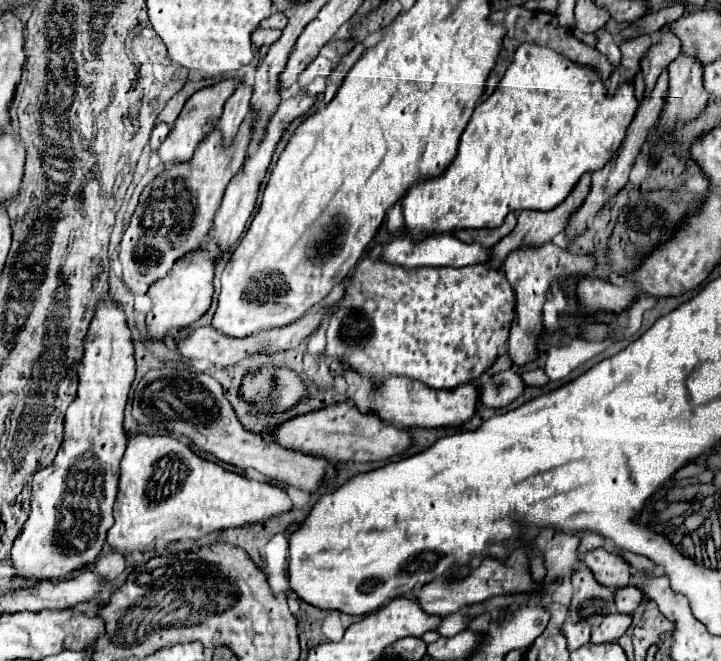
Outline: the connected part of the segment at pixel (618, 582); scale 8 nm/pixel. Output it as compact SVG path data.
M604 547L588 551L582 561L592 569L596 581L616 591L616 587L626 587L630 583L630 565L628 561L612 551L606 551Z

